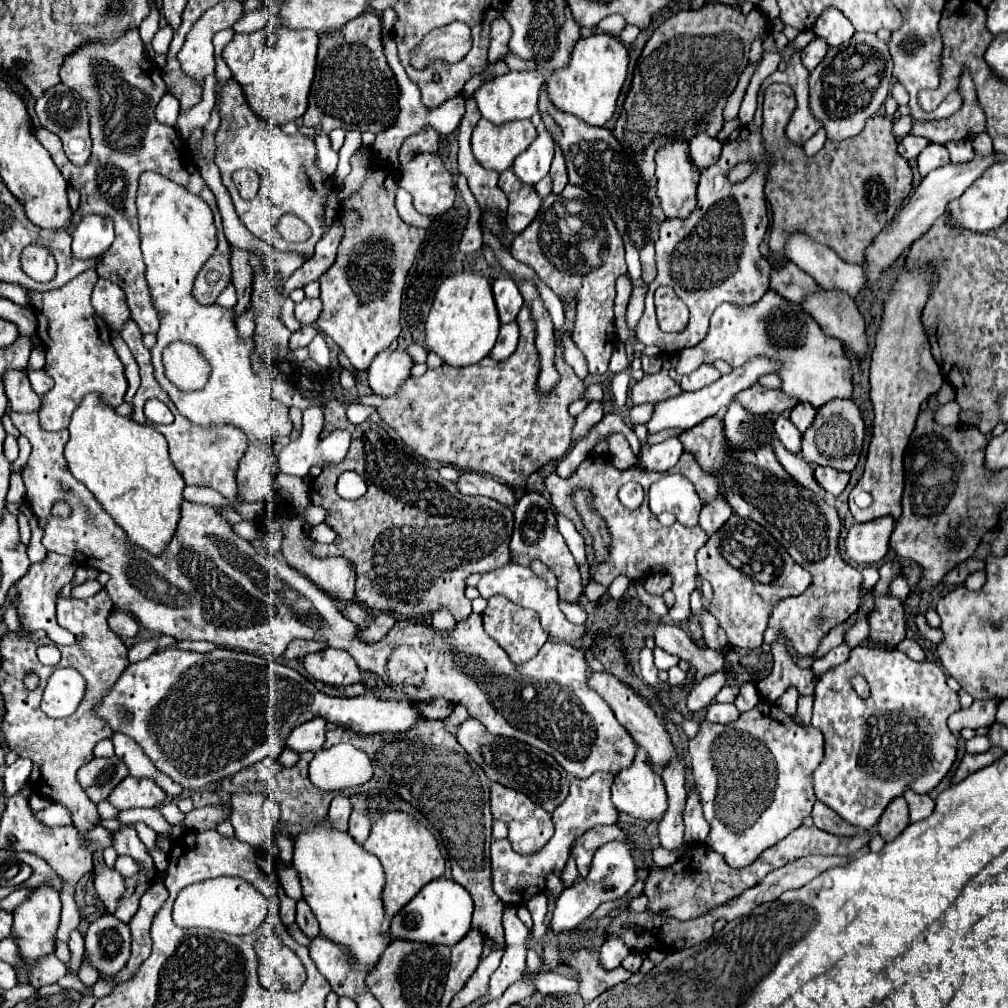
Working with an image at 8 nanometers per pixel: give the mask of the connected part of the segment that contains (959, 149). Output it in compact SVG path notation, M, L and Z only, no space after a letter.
M968 139L946 143L946 149L948 149L948 153L950 153L950 161L952 161L952 163L968 161L968 157L972 157L972 153L974 153L974 149L972 149L972 145L970 145Z

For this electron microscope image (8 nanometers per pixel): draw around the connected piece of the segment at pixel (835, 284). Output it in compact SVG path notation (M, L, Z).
M790 237L786 257L812 275L824 289L838 289L850 297L856 297L866 287L862 265L844 263L832 249L816 245L816 241L808 237Z

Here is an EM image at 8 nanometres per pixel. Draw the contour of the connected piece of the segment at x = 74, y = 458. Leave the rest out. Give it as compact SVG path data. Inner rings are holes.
M88 395L88 399L82 401L82 405L72 415L68 431L70 441L66 443L64 457L68 461L70 473L92 491L102 509L114 519L116 525L122 527L130 545L140 547L154 557L162 555L176 535L176 527L180 521L180 505L184 501L182 491L186 487L184 477L180 475L180 471L176 471L174 463L168 457L164 435L150 425L136 425L132 419L116 415L112 407L98 399L98 395Z

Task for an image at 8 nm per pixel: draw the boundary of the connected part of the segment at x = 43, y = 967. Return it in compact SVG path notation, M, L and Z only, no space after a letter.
M48 955L44 959L40 959L38 965L32 967L32 987L40 989L42 985L52 985L58 983L60 977L64 977L64 967L60 965L60 961L56 961L54 955Z

